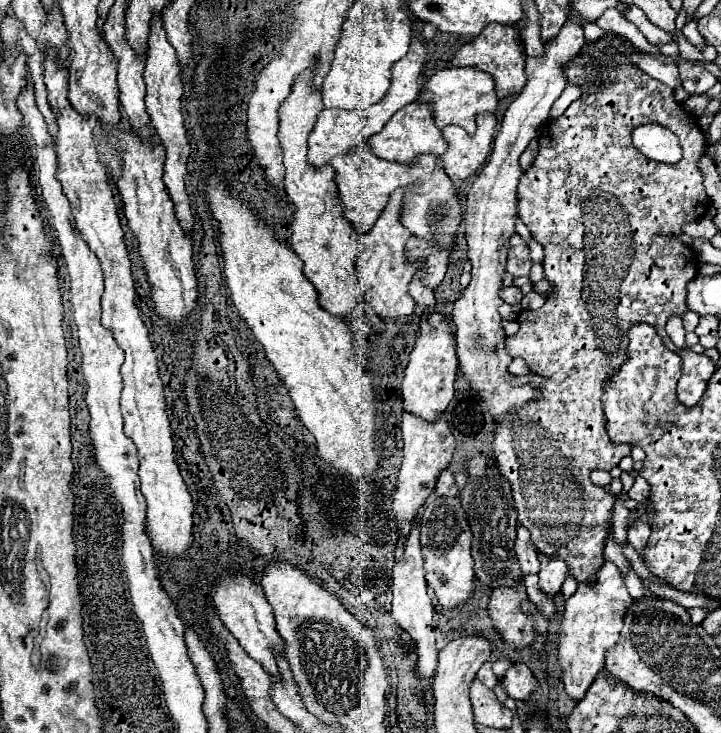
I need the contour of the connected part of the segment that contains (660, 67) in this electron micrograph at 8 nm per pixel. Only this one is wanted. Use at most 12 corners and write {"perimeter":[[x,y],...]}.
{"perimeter":[[647,52],[631,54],[637,64],[655,80],[681,80],[675,64]]}

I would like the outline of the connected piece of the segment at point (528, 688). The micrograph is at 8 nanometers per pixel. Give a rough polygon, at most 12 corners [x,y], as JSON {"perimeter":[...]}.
{"perimeter":[[513,664],[503,676],[505,692],[527,700],[539,680],[527,664]]}

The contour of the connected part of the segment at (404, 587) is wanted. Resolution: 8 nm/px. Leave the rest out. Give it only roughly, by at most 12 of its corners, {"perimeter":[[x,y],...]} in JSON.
{"perimeter":[[419,516],[393,568],[391,614],[413,636],[417,672],[433,676],[437,646],[419,544]]}

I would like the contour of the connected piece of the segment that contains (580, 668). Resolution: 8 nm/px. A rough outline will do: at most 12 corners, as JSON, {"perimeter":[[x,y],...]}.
{"perimeter":[[615,562],[565,602],[557,656],[585,696],[635,604]]}

